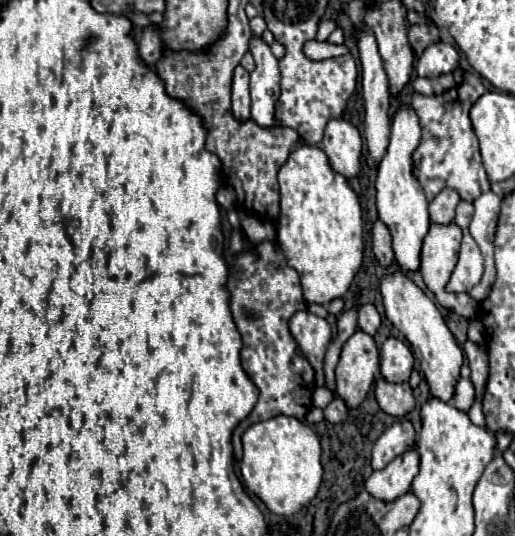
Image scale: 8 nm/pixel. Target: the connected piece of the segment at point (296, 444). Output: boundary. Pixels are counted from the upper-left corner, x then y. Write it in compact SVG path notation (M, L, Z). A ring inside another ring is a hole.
M277 415L251 425L243 433L241 477L245 487L255 493L275 515L293 515L307 505L319 491L323 467L317 435L299 419Z

